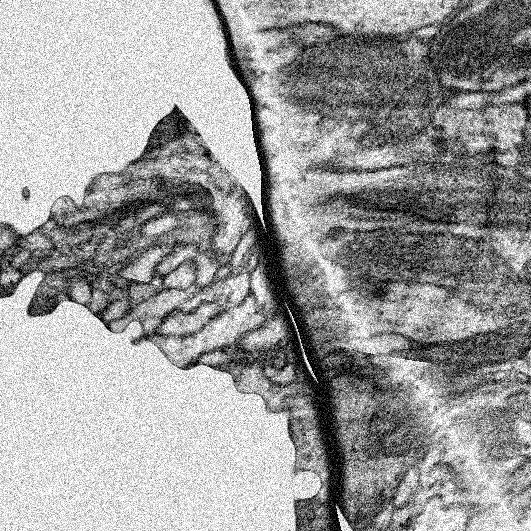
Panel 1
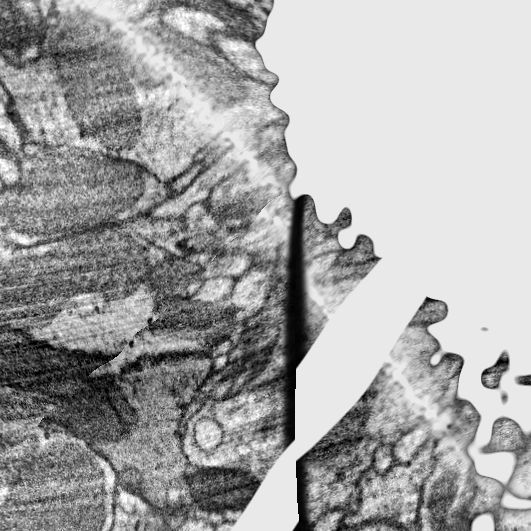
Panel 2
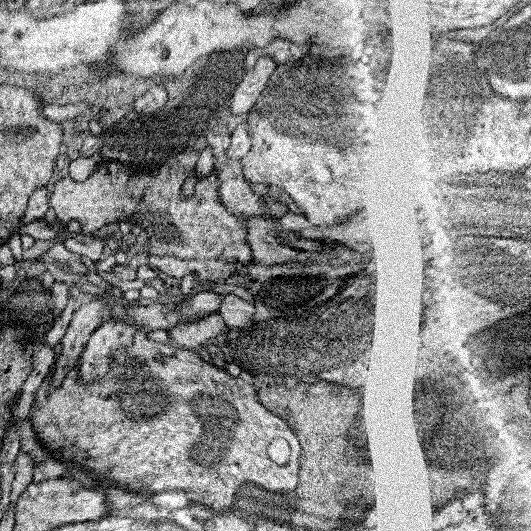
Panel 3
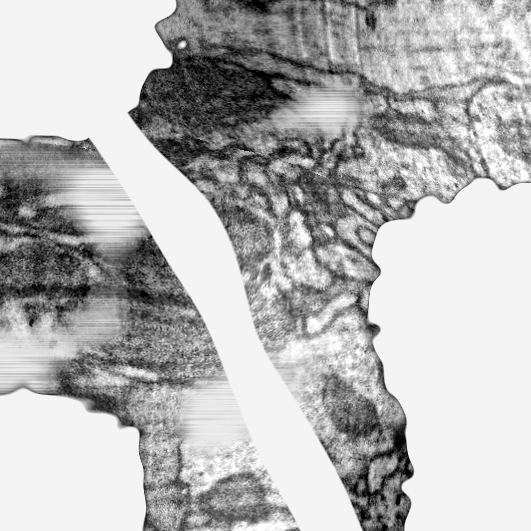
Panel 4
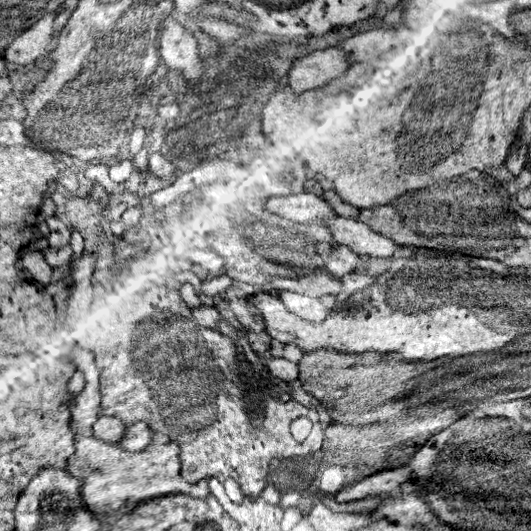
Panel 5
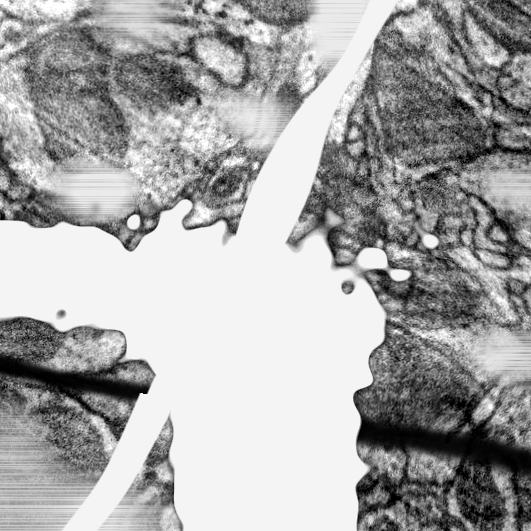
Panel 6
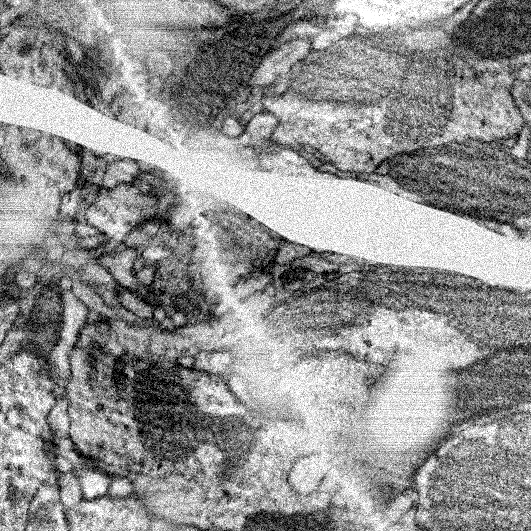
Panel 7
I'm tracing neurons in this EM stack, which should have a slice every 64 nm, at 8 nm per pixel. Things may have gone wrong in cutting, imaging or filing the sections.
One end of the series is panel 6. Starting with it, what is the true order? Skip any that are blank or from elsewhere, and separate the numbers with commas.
6, 5, 2, 7, 3, 1, 4

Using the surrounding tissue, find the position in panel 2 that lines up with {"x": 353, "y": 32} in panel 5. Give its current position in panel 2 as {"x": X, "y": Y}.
{"x": 194, "y": 6}

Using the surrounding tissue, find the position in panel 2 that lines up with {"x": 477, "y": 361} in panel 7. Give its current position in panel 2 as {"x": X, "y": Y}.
{"x": 40, "y": 341}

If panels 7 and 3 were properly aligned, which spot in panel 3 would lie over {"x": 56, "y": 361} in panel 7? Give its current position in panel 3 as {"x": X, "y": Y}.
{"x": 39, "y": 344}

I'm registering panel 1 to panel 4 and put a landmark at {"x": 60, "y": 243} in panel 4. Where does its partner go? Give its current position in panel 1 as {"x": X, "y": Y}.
{"x": 400, "y": 226}

